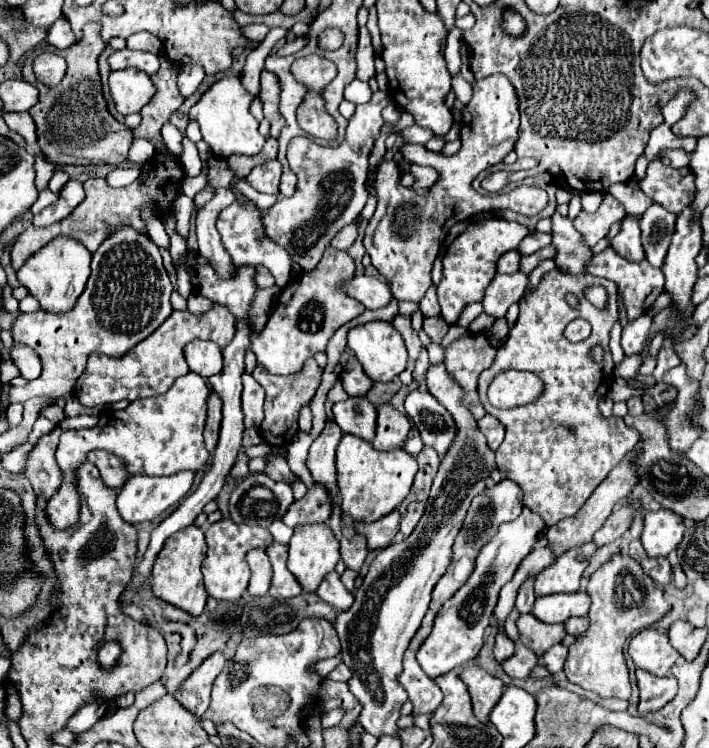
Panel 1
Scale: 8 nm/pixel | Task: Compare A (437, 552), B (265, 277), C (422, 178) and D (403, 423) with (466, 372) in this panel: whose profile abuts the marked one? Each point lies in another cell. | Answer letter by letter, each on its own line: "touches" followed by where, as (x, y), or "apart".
A: touches (461, 391)
B: apart
C: apart
D: apart

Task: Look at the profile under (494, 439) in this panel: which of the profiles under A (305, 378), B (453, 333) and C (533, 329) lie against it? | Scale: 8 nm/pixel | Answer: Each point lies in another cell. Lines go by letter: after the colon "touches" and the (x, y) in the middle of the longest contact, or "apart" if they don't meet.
A: apart
B: apart
C: touches (504, 428)

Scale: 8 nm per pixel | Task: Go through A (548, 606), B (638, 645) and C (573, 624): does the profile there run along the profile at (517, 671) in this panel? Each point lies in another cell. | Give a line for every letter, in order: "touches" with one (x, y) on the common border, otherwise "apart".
A: apart
B: apart
C: apart

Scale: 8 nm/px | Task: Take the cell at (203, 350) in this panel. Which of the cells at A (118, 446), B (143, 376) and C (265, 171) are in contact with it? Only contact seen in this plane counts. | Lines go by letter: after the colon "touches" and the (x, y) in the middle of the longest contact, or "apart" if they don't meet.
A: touches (197, 374)
B: touches (192, 341)
C: apart

